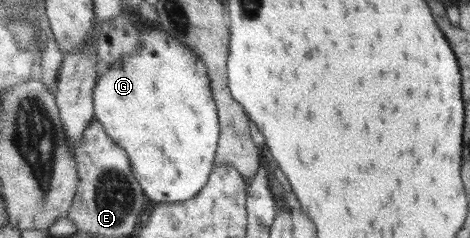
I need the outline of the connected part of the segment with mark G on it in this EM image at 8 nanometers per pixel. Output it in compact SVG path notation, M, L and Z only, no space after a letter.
M143 19L136 26L141 30L140 42L142 42L140 47L136 49L136 53L124 57L122 61L116 61L114 66L110 67L106 73L99 75L98 83L96 83L96 88L94 89L95 119L102 122L106 128L106 134L109 134L110 138L113 138L114 142L118 143L118 146L121 146L128 152L133 163L134 174L137 175L138 182L141 183L141 187L149 199L158 203L189 201L198 196L202 189L206 188L210 175L217 167L215 158L218 154L217 148L219 138L221 137L221 118L218 116L217 102L213 95L212 79L210 79L208 67L206 67L204 59L200 57L200 53L194 51L188 45L184 45L182 41L178 41L178 38L170 35L159 25L159 22L149 23Z

